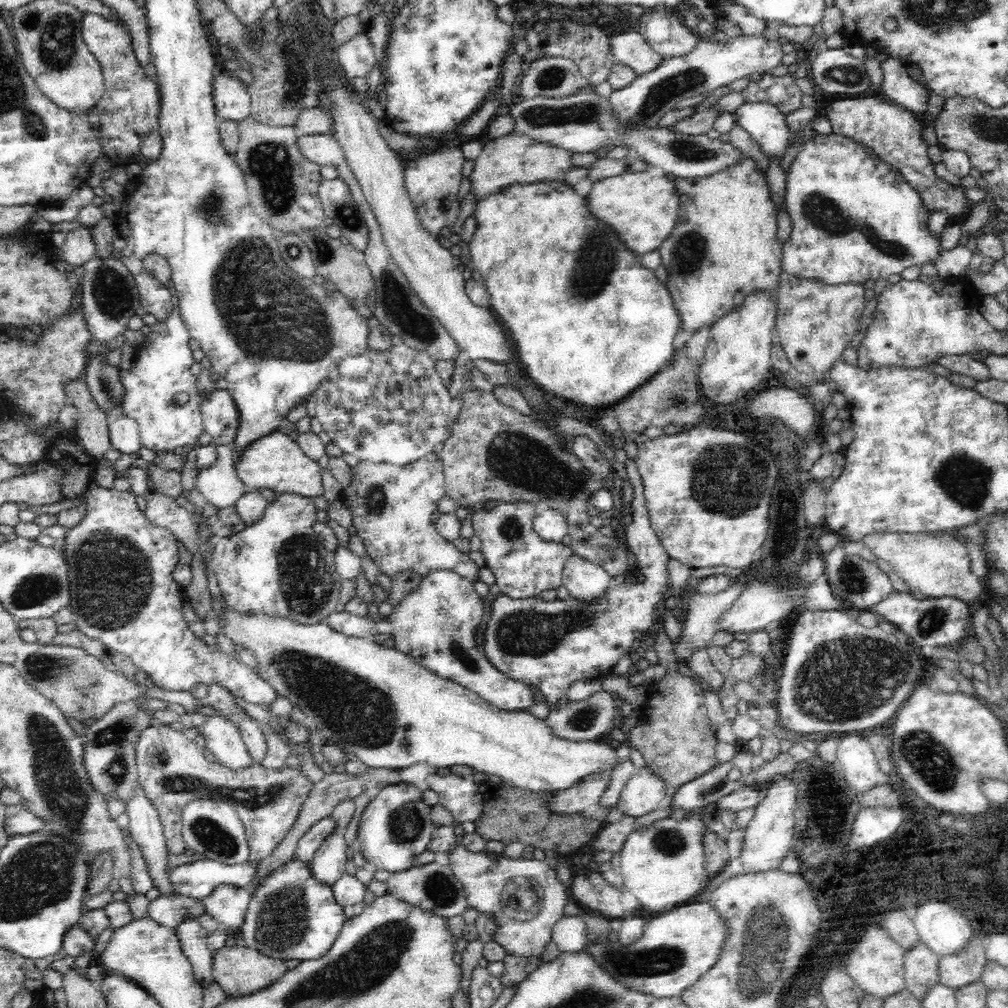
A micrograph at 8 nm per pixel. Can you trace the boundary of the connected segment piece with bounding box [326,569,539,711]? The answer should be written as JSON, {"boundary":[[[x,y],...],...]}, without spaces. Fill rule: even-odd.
{"boundary":[[[438,569],[424,574],[422,582],[394,606],[394,612],[388,618],[382,618],[380,614],[376,614],[374,618],[370,614],[356,616],[342,611],[330,614],[326,623],[330,623],[330,627],[340,633],[358,638],[373,634],[392,634],[396,650],[410,655],[420,666],[440,678],[457,682],[502,710],[524,711],[539,700],[534,686],[508,677],[506,673],[496,669],[474,638],[476,630],[482,629],[480,624],[486,614],[484,606],[486,599],[474,591],[471,580],[454,571]]]}

